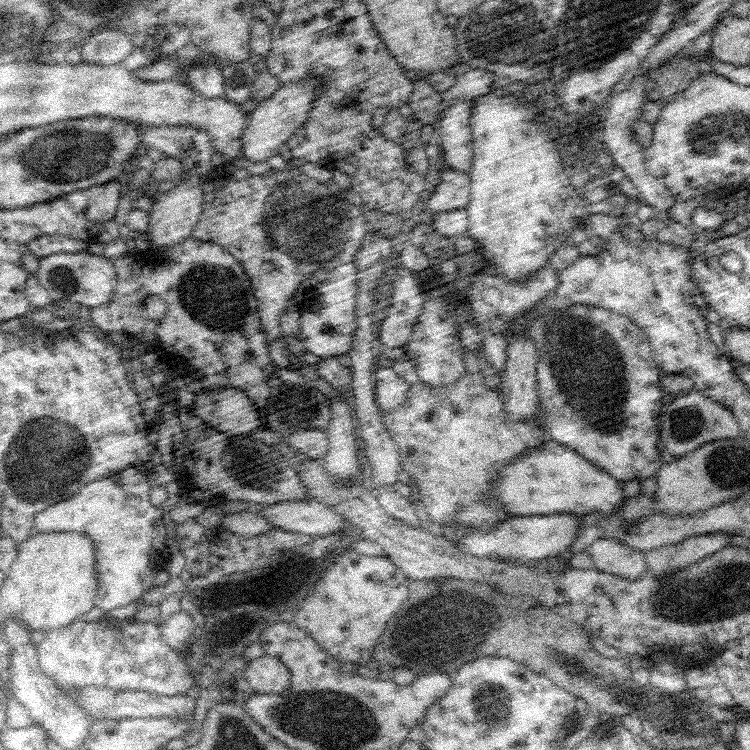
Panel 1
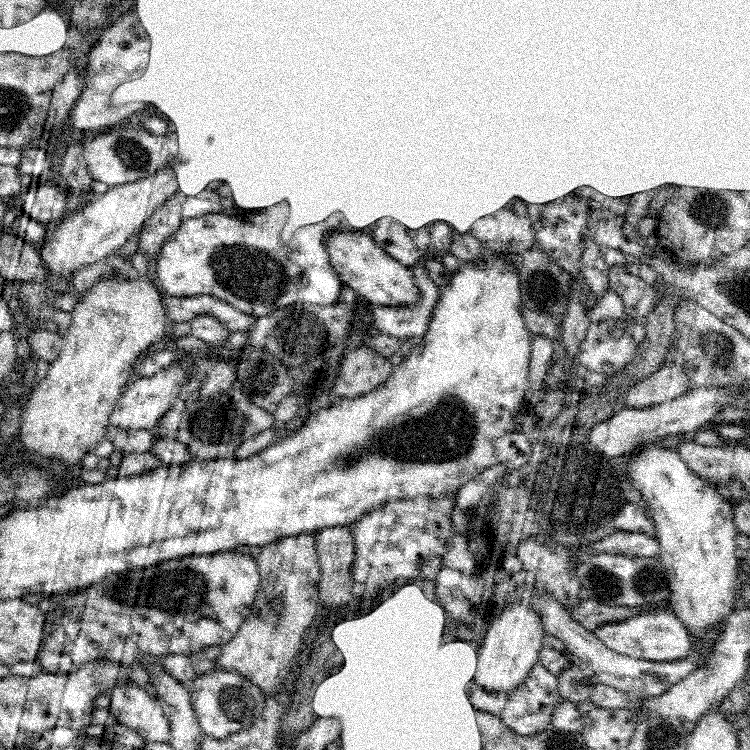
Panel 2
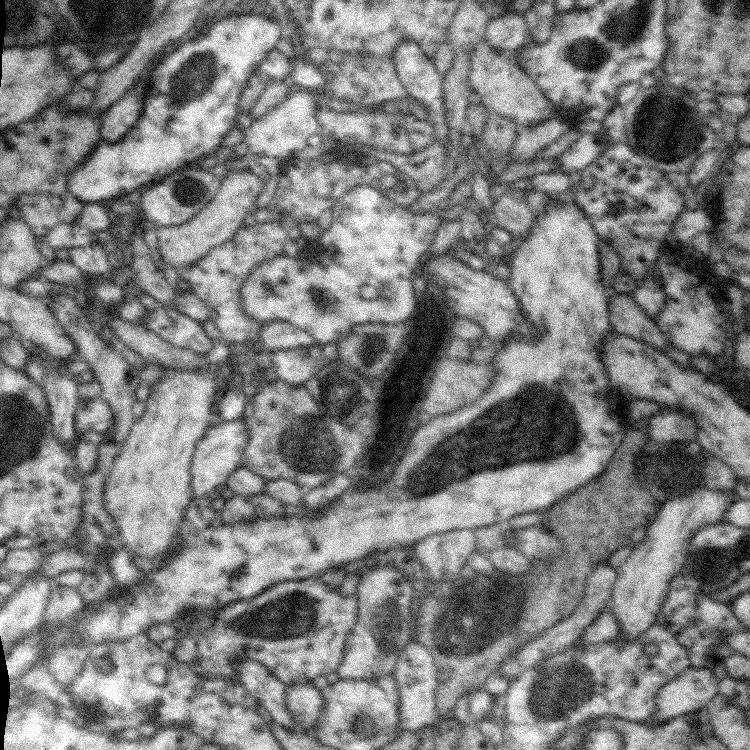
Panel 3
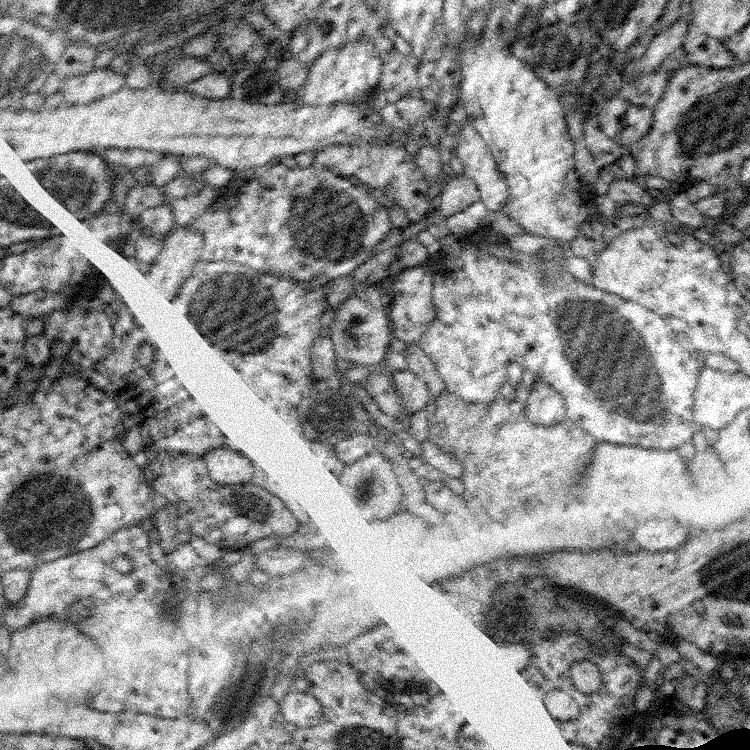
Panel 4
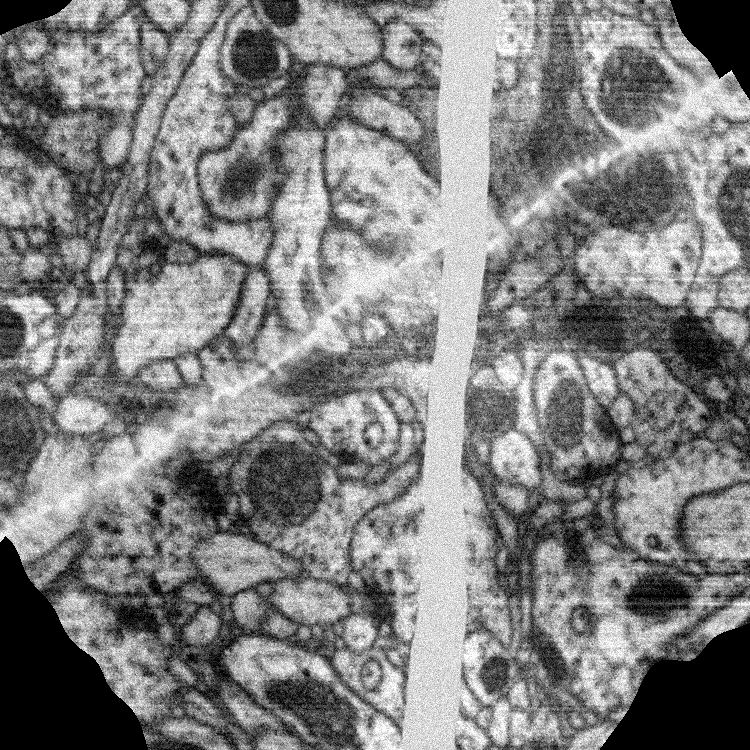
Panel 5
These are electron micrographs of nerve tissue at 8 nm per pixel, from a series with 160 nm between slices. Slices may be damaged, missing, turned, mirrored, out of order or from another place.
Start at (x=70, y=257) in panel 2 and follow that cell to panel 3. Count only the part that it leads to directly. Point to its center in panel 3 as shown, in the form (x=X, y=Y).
(x=179, y=246)

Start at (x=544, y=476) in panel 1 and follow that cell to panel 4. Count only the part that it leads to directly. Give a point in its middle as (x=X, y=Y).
(x=633, y=476)

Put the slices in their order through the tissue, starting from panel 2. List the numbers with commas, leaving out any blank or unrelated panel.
2, 3, 5, 1, 4

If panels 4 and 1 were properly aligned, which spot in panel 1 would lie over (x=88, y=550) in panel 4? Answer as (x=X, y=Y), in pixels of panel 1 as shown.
(x=86, y=497)

